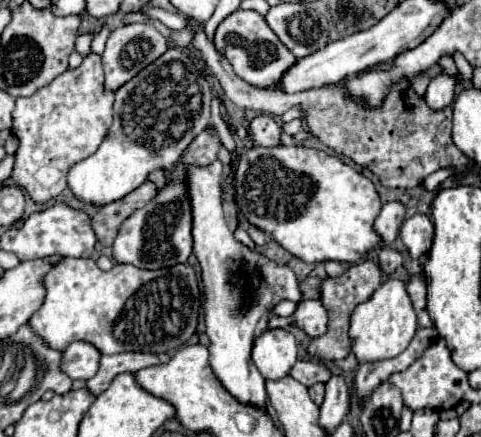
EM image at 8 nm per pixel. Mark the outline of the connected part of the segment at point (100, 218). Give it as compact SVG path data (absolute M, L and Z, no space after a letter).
M145 181L141 187L131 191L119 201L113 201L109 205L103 205L103 209L93 217L93 229L97 233L97 239L103 245L111 245L121 223L137 209L145 207L153 197L157 195L157 189L151 181Z

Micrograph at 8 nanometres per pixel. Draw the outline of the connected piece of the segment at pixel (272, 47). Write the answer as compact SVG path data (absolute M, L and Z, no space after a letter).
M237 9L235 13L231 13L229 17L225 17L219 23L219 27L215 31L215 47L219 49L219 53L223 57L229 59L235 73L243 81L247 81L255 87L261 87L261 89L275 87L279 83L279 73L283 73L283 69L287 69L287 65L291 65L291 61L297 61L293 57L293 53L269 29L263 15L259 15L255 11L245 11L245 9Z

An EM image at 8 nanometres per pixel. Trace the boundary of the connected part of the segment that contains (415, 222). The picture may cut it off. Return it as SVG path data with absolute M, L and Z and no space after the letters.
M413 215L401 225L401 241L407 247L411 259L419 259L431 249L433 223L427 215Z

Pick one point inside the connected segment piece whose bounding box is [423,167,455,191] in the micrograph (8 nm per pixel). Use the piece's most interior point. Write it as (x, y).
(433, 181)

